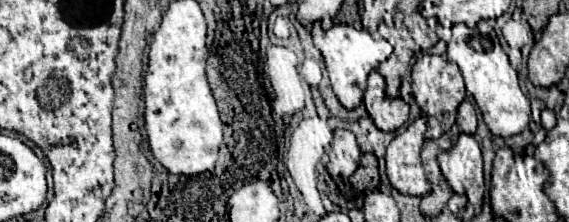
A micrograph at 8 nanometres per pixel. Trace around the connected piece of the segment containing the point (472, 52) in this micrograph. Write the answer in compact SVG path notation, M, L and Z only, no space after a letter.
M482 22L482 26L476 26L476 28L468 28L466 24L454 24L452 40L448 42L446 56L450 62L456 62L460 66L464 82L466 82L466 90L468 94L474 96L492 134L506 138L506 136L520 134L528 126L530 102L520 90L518 74L510 66L510 60L504 54L494 28L492 26L484 28L484 24L486 22Z

